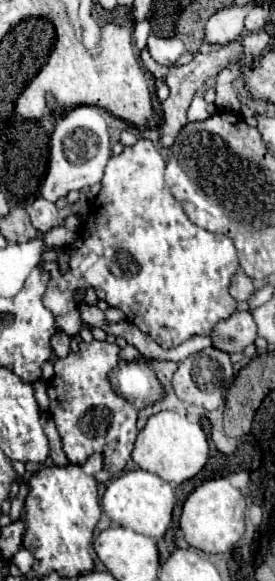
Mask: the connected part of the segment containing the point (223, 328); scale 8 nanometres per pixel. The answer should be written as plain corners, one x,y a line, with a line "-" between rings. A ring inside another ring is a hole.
236,310
230,318
224,322
218,322
212,328
210,340
212,346
218,350
224,350
226,354
242,352
246,346
250,346
256,340
256,324
248,310

